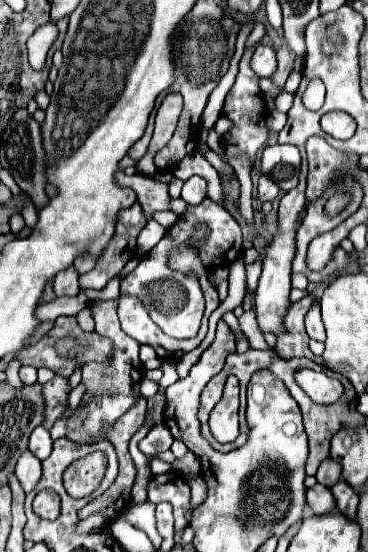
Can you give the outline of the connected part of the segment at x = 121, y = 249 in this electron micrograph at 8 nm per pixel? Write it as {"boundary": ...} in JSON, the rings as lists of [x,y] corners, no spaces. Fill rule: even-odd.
{"boundary":[[[134,203],[130,209],[120,211],[116,233],[102,253],[102,257],[96,261],[96,267],[88,271],[86,275],[80,275],[80,287],[92,287],[92,289],[104,289],[106,283],[116,277],[124,265],[134,257],[136,253],[136,239],[142,227],[146,225],[146,217],[142,213],[140,203]]]}

